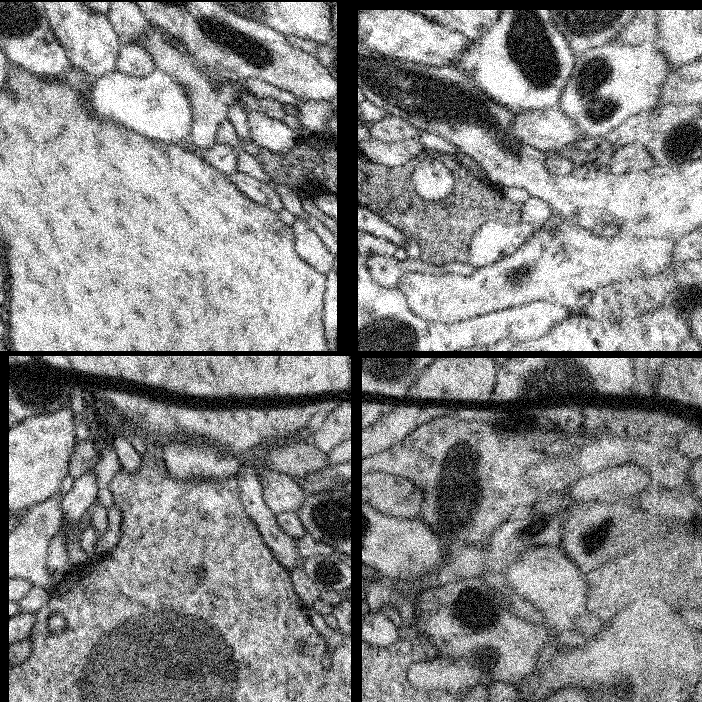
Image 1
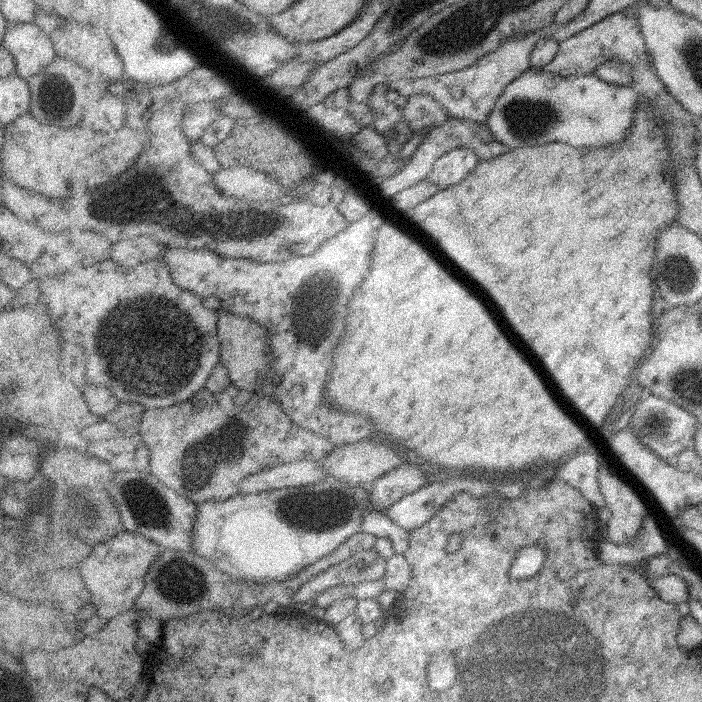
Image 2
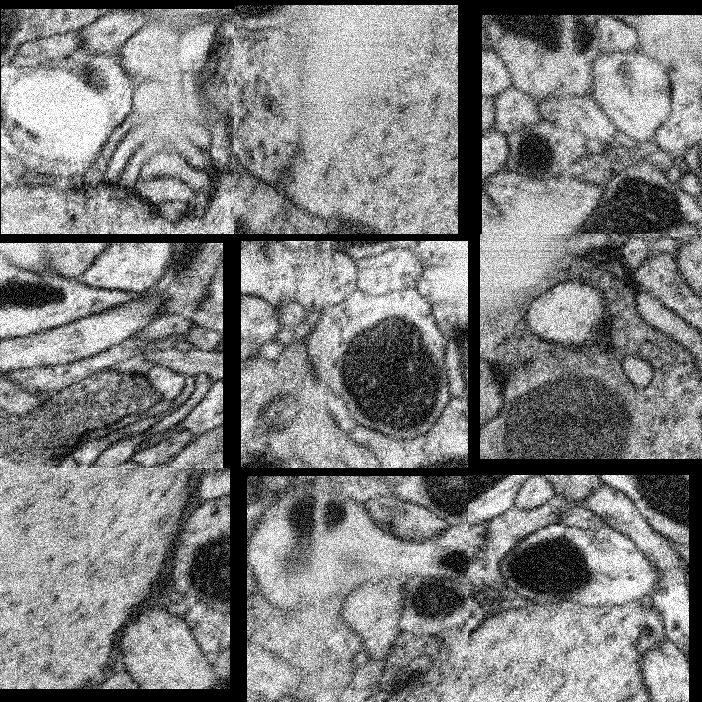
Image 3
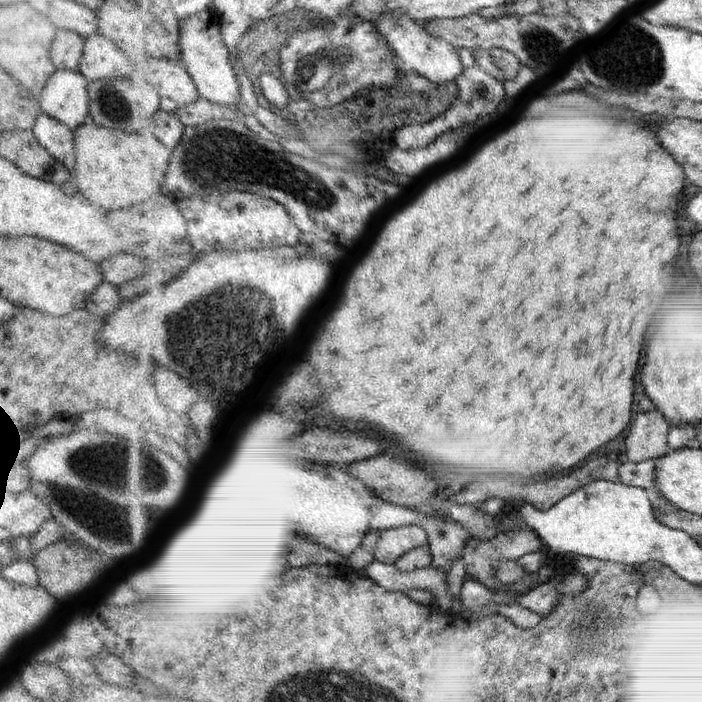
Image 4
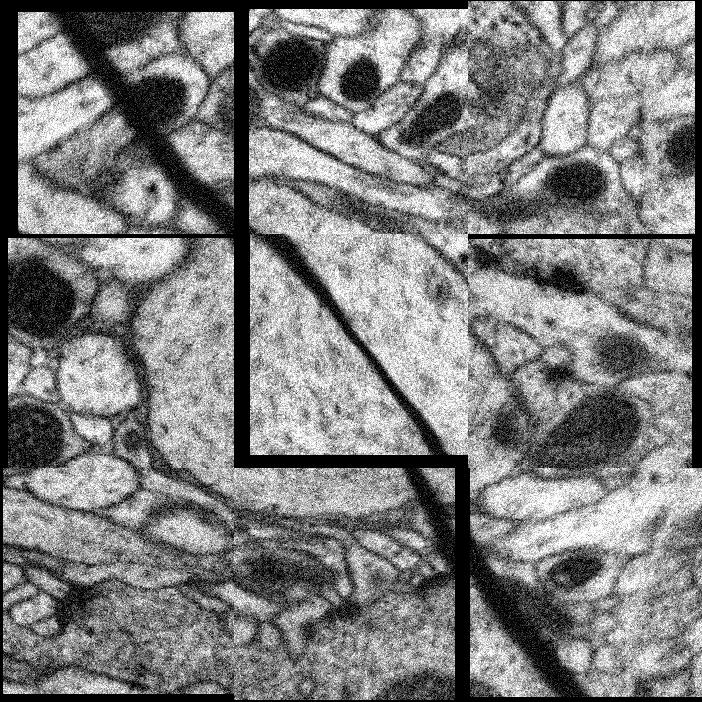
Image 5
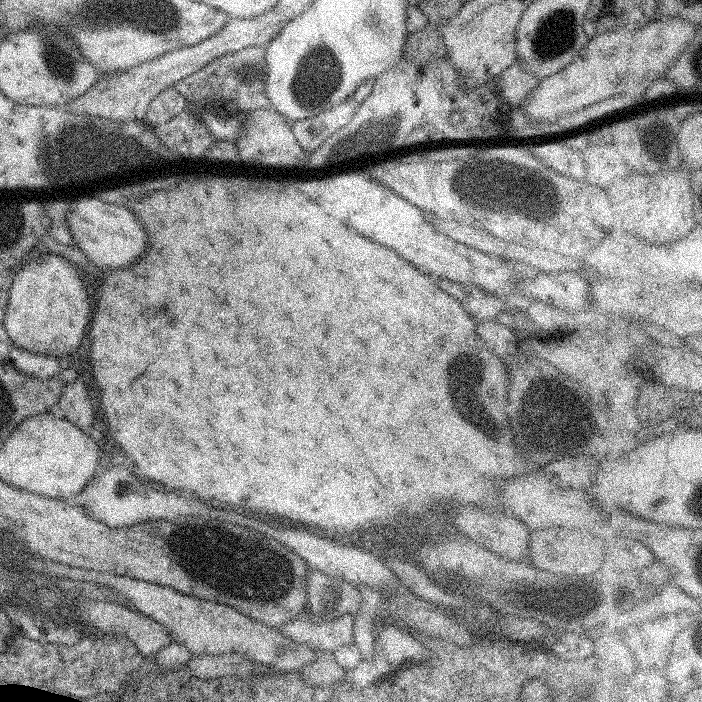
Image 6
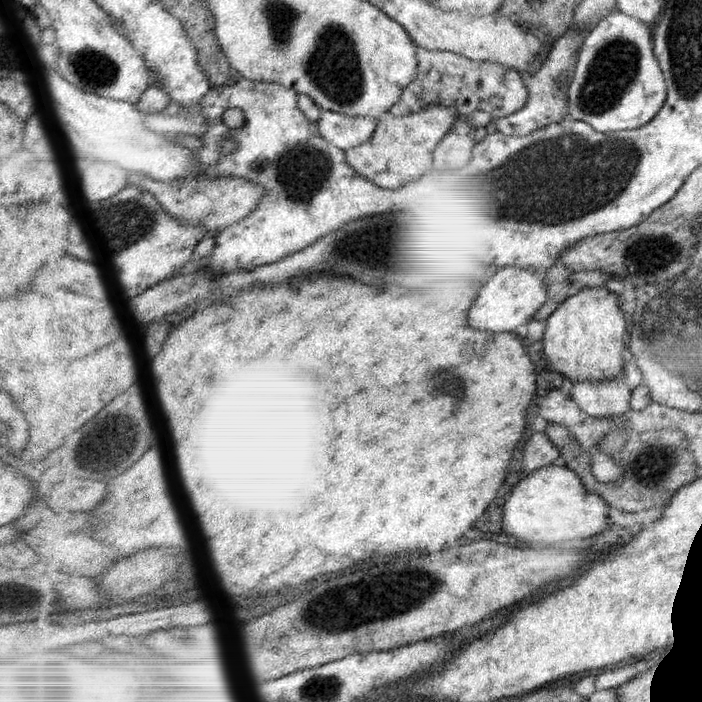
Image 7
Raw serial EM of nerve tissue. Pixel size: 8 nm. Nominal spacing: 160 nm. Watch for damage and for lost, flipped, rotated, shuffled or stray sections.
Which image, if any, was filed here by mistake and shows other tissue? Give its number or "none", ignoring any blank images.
none

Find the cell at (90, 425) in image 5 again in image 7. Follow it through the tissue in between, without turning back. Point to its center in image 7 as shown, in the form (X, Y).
(611, 401)

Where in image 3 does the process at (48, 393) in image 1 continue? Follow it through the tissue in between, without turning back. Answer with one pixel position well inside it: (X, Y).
(216, 631)

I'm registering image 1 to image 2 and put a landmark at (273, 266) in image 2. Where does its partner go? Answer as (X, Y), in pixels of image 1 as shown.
(438, 321)

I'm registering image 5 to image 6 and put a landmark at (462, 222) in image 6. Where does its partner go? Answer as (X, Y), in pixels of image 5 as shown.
(490, 249)

